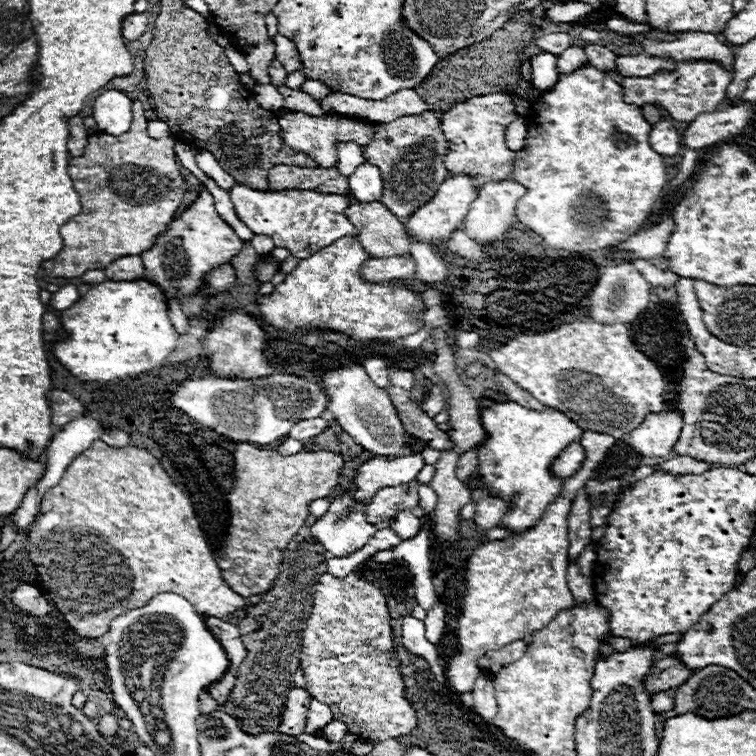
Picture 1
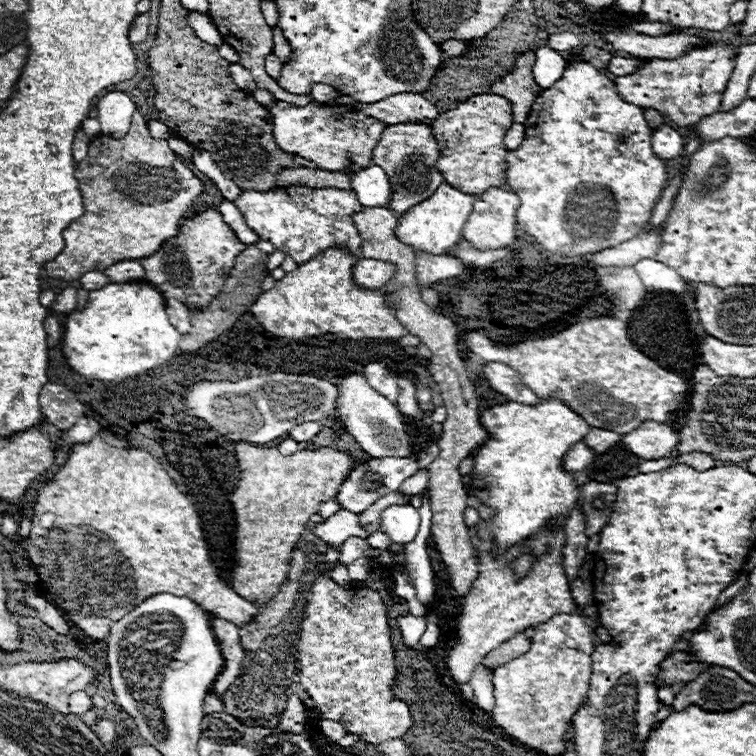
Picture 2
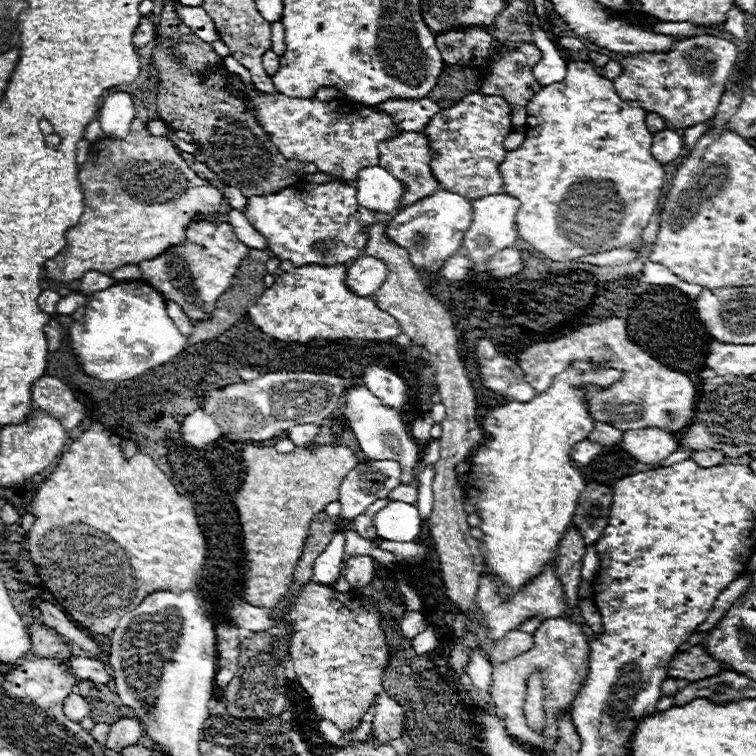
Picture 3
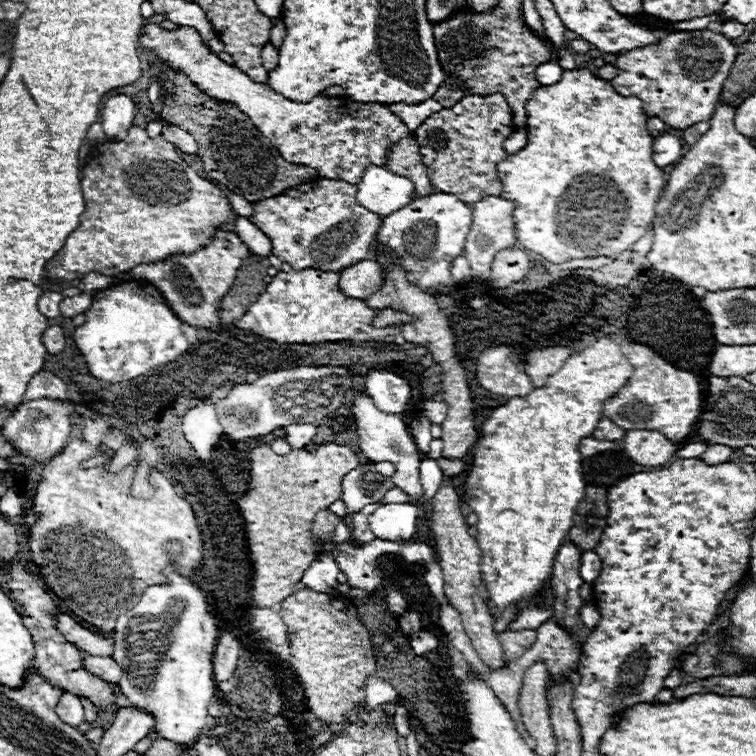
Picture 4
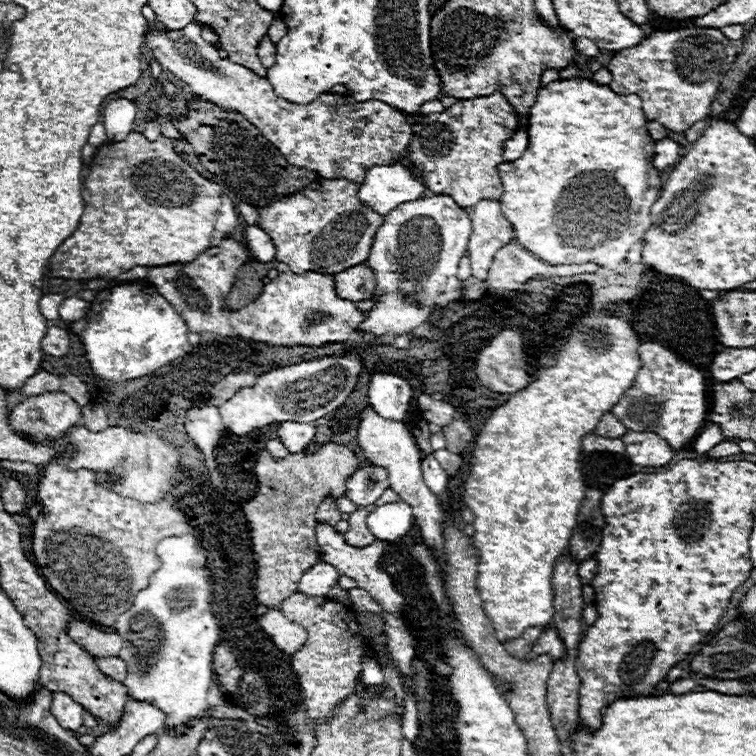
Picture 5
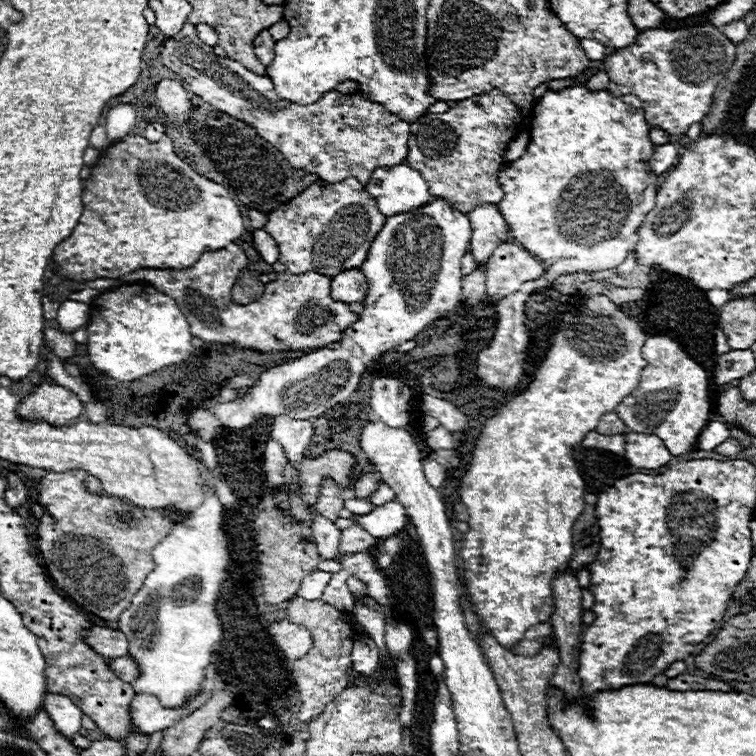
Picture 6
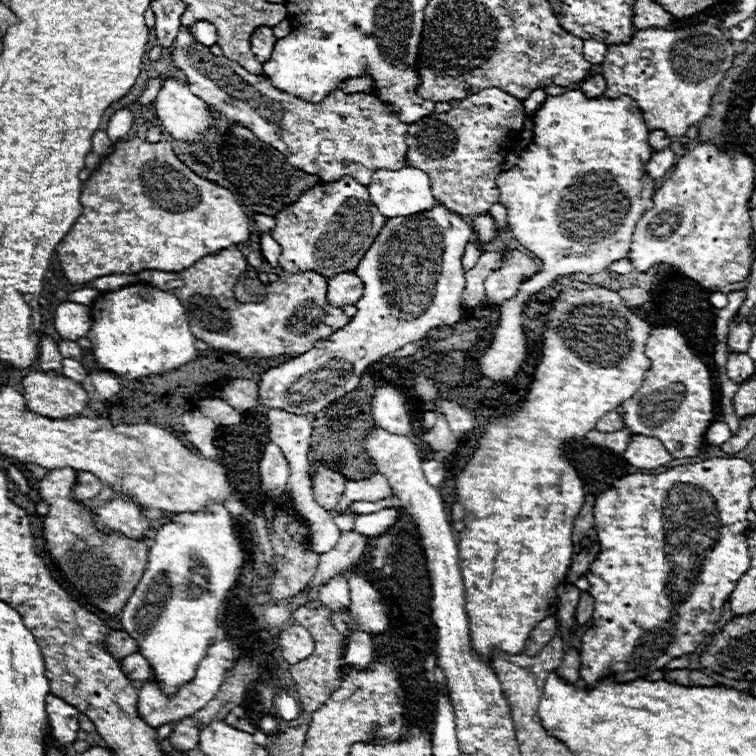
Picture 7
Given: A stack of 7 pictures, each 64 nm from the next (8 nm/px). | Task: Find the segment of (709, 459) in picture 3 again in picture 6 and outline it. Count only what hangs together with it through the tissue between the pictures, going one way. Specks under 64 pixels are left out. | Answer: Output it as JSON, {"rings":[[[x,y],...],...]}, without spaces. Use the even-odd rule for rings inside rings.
{"rings":[[[728,438],[726,442],[722,442],[720,446],[716,446],[714,448],[714,452],[718,452],[718,454],[722,454],[722,456],[734,456],[734,454],[738,454],[742,448],[740,448],[740,444],[736,442],[736,440],[732,440],[732,438]]]}

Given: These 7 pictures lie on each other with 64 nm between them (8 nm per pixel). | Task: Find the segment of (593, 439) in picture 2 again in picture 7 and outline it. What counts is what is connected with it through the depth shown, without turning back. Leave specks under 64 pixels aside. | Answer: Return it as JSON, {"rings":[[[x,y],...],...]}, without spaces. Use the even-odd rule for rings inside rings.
{"rings":[[[612,410],[610,414],[604,414],[600,420],[598,420],[598,426],[596,426],[596,430],[598,432],[618,432],[618,430],[622,430],[622,428],[626,428],[626,424],[622,422],[622,416],[616,412],[616,410]]]}

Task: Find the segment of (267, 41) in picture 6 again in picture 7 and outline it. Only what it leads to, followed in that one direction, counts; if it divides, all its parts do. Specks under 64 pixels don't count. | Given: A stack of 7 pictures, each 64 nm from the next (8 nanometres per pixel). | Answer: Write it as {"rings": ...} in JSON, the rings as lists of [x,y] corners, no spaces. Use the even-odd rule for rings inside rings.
{"rings":[[[260,26],[260,30],[256,30],[252,34],[252,52],[254,56],[264,64],[270,56],[272,56],[272,46],[274,46],[276,38],[272,34],[272,28],[270,26]]]}

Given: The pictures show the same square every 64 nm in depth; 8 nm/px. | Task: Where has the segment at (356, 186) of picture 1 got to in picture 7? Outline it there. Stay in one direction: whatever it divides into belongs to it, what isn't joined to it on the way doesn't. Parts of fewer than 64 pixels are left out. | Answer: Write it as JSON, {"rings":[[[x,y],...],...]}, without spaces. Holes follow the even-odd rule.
{"rings":[[[410,166],[400,170],[376,170],[368,190],[370,198],[386,218],[418,214],[436,204],[428,176]]]}

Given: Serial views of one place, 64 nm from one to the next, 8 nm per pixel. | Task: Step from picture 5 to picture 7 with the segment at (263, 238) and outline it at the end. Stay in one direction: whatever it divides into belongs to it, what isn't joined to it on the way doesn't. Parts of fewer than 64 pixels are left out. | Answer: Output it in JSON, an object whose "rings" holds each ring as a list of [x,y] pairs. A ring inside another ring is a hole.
{"rings":[[[262,234],[262,236],[260,236],[260,252],[262,252],[264,260],[266,260],[270,266],[274,266],[274,268],[280,266],[280,264],[278,264],[280,244],[278,244],[270,234]]]}

